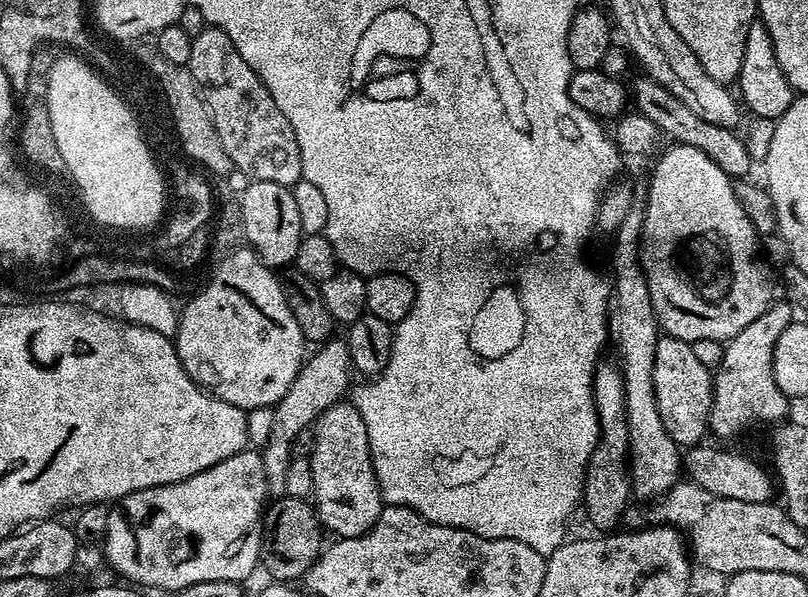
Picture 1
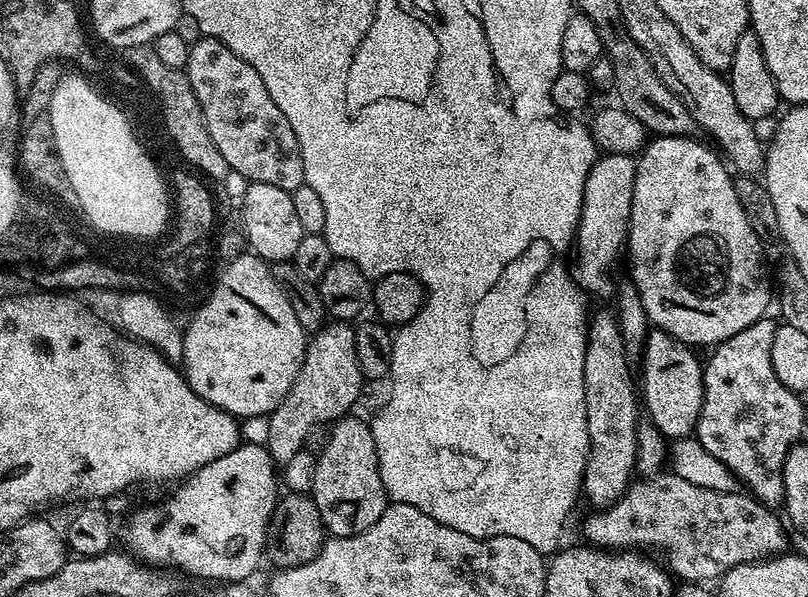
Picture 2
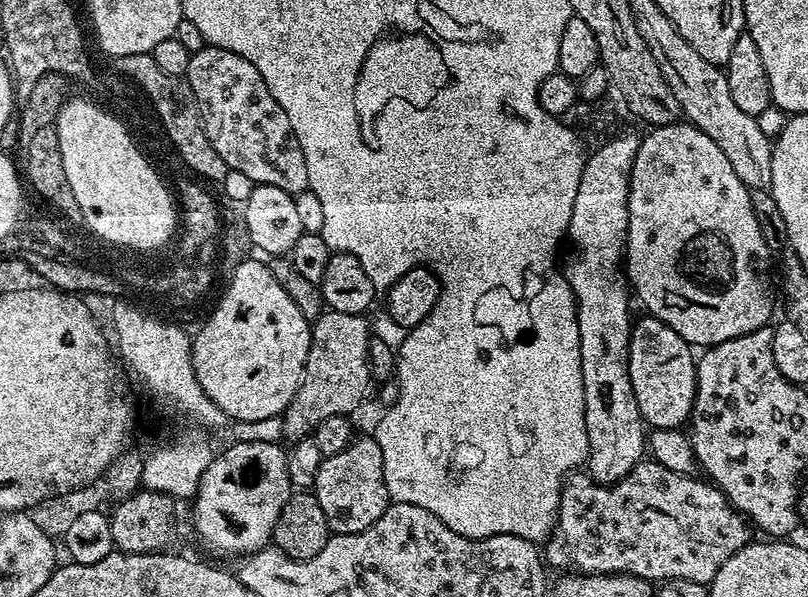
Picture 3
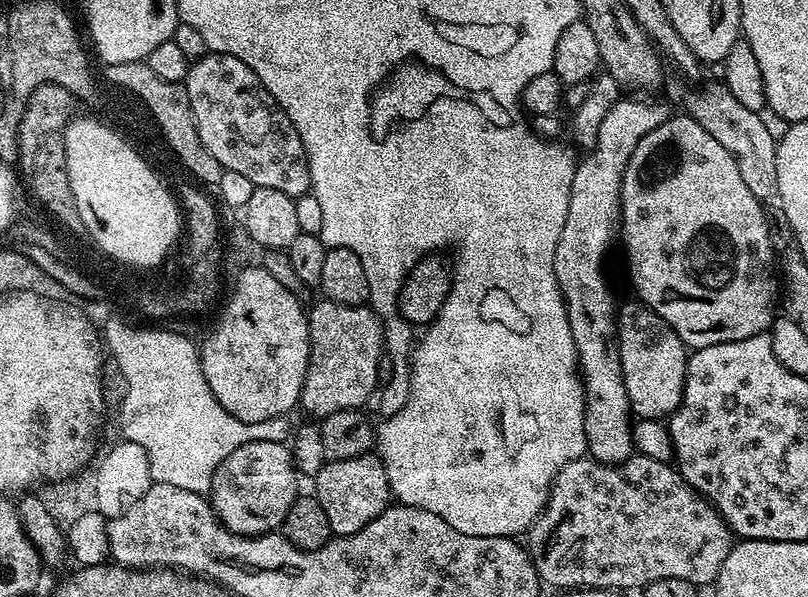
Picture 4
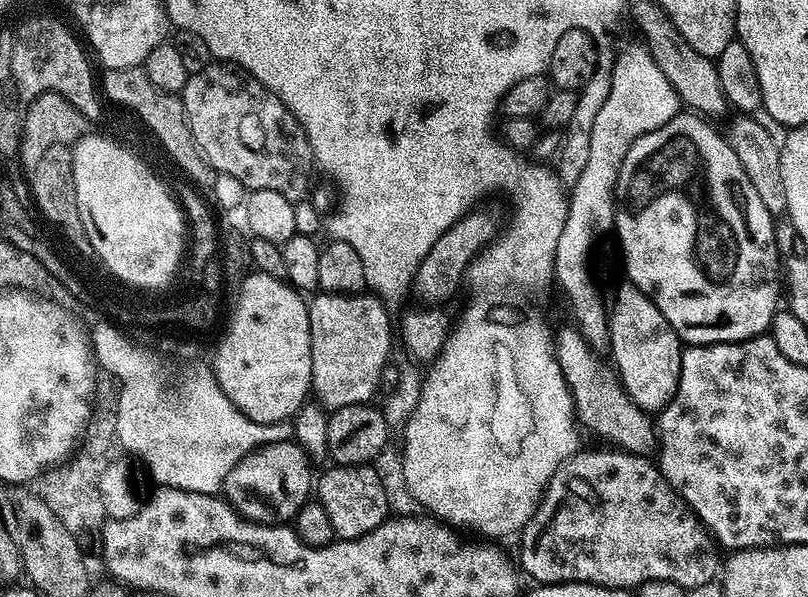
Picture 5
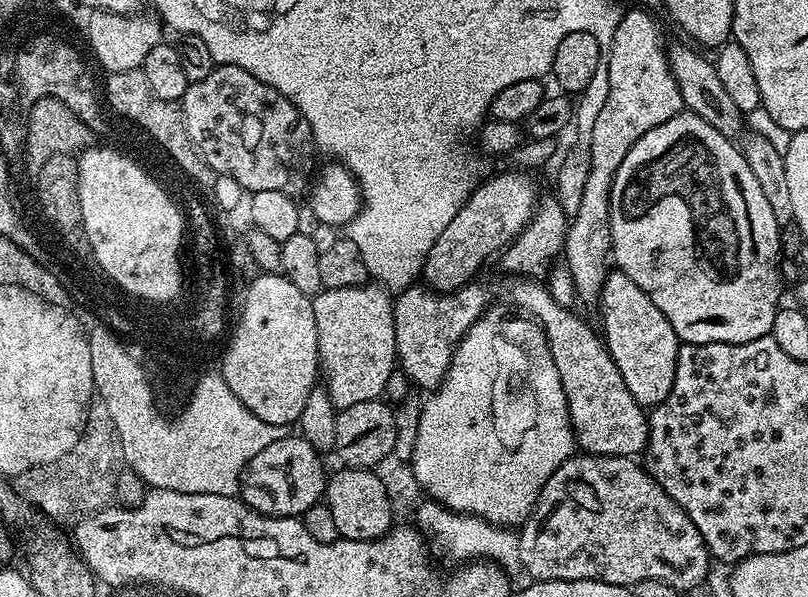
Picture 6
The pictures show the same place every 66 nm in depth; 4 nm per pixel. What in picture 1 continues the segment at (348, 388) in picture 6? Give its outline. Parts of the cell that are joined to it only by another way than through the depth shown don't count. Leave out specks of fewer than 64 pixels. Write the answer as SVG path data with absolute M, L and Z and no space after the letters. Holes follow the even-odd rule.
M333 338L325 341L309 355L309 358L300 367L290 390L273 405L271 409L270 422L268 422L268 441L261 447L260 453L263 458L262 472L266 479L266 490L268 499L280 500L286 495L287 474L291 462L291 442L296 434L302 429L309 428L315 423L317 417L327 410L331 405L343 399L349 391L350 374L352 367L348 348L343 339Z

